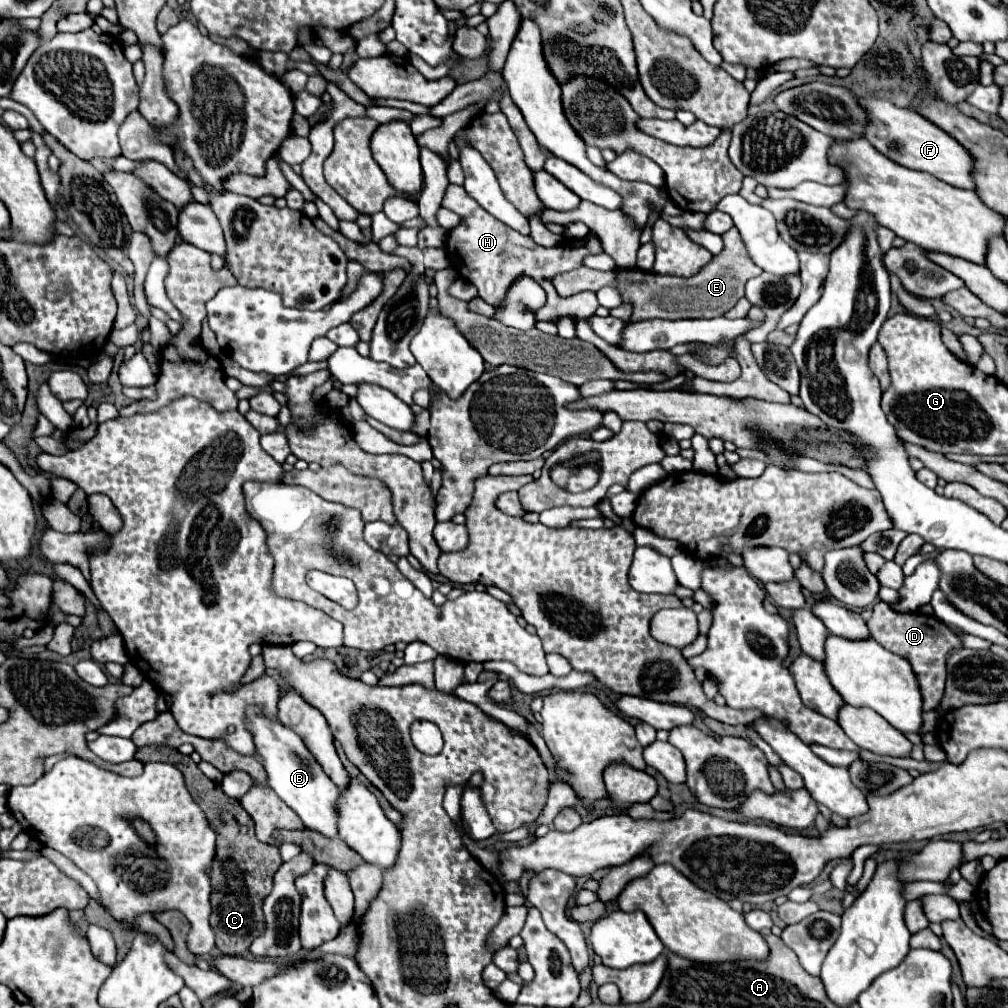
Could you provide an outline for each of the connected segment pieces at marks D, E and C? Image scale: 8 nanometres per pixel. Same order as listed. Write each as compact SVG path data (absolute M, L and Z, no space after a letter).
M877 602L873 608L873 616L867 622L871 636L883 644L893 654L899 654L905 658L917 676L921 696L923 696L923 710L935 710L943 698L943 688L945 688L945 658L951 650L961 648L961 640L935 616L927 614L899 614L891 610L885 602Z
M731 228L729 232L723 234L723 244L725 246L721 254L713 256L711 262L691 278L661 276L661 274L645 272L641 268L619 268L619 270L609 270L609 272L577 268L573 272L563 272L563 274L553 276L553 286L557 294L563 298L573 296L577 292L585 292L585 290L597 292L603 286L615 286L621 294L621 300L633 306L631 322L641 322L641 320L651 320L651 318L663 318L663 320L717 318L717 316L723 316L729 308L733 308L743 298L745 282L763 272L759 266L753 264L753 260L745 252L745 244L741 244L737 228Z
M143 746L135 754L141 762L167 762L183 772L185 786L193 800L205 812L209 826L217 834L217 854L211 866L211 928L215 932L215 944L223 954L239 954L245 952L251 942L261 936L265 930L265 918L261 912L261 904L265 896L273 888L273 874L283 864L279 848L263 844L255 836L255 826L251 816L241 808L241 804L221 790L219 784L211 782L197 764L171 746Z

